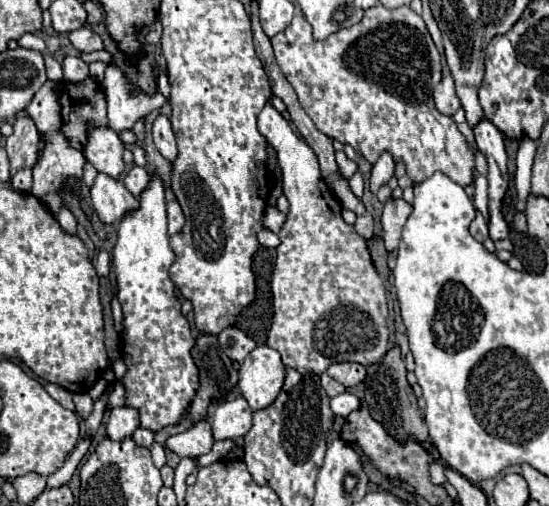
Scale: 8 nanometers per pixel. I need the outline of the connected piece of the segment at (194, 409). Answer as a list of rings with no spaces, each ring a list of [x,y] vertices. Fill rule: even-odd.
[[[197,333],[191,355],[193,355],[195,365],[199,367],[199,389],[197,389],[197,393],[195,393],[195,399],[191,401],[191,405],[189,405],[189,407],[187,407],[187,411],[183,413],[181,421],[179,421],[177,425],[163,427],[161,431],[157,431],[157,433],[155,433],[155,441],[157,441],[157,443],[161,443],[161,445],[165,445],[165,439],[167,439],[169,435],[183,433],[185,429],[189,429],[189,427],[191,427],[193,423],[197,423],[199,419],[205,419],[205,417],[207,417],[207,415],[205,415],[205,411],[207,411],[209,403],[211,403],[215,397],[223,397],[223,395],[225,395],[229,389],[233,389],[233,387],[235,387],[235,383],[237,383],[237,371],[233,369],[231,359],[221,351],[219,341],[217,341],[217,335],[211,335],[211,333],[209,333],[209,335],[205,335],[205,333]]]

